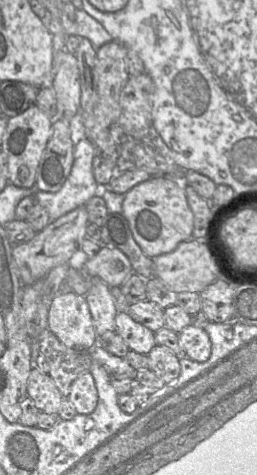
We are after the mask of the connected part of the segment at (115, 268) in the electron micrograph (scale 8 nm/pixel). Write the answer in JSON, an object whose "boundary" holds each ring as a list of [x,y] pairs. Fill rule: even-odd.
{"boundary":[[[104,246],[94,257],[88,257],[84,263],[84,272],[110,287],[120,287],[134,271],[128,257],[120,249]]]}

